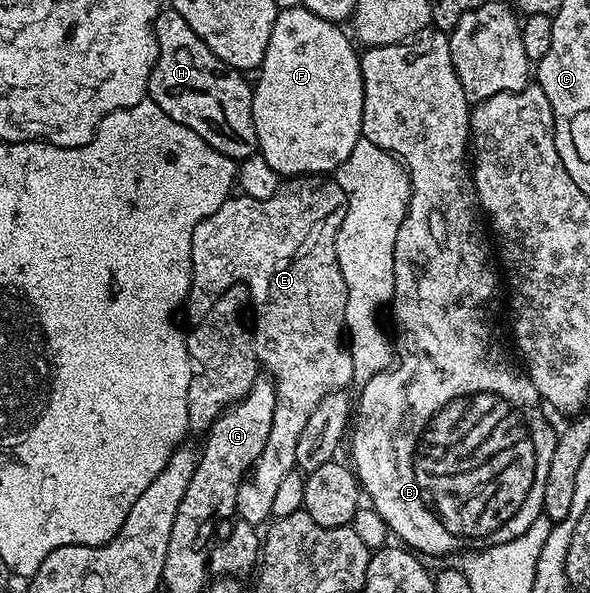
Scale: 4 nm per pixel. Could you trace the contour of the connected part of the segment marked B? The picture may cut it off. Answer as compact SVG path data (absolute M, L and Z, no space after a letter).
M427 27L414 37L400 45L372 45L361 54L362 78L364 79L364 115L362 116L363 138L376 147L384 147L384 151L394 154L406 167L410 174L410 206L406 208L404 223L400 223L400 231L396 235L396 251L394 252L394 321L398 324L398 341L396 337L396 360L390 368L382 373L372 375L362 386L362 394L356 397L356 408L352 413L352 428L348 433L352 470L358 479L363 494L374 504L378 517L399 537L403 546L417 551L419 554L431 553L434 557L442 557L453 549L465 550L469 547L477 551L487 545L508 543L508 539L516 539L516 535L524 535L524 531L532 525L536 515L542 513L542 496L545 479L548 478L549 463L556 438L556 429L542 418L543 406L529 377L513 373L502 361L497 361L490 354L490 333L486 325L478 321L482 317L482 308L486 300L494 293L494 269L489 265L492 261L492 245L480 216L478 193L474 190L474 178L468 164L468 146L470 144L470 110L472 102L466 96L464 87L460 87L460 79L456 75L456 67L452 67L450 54L450 38L441 29Z

